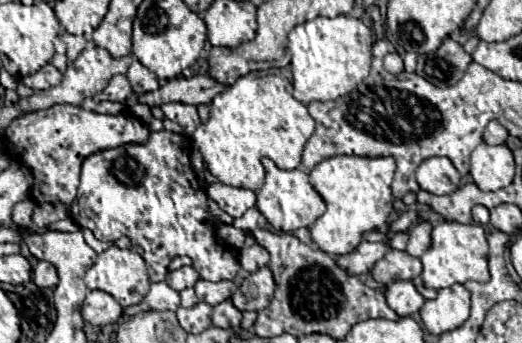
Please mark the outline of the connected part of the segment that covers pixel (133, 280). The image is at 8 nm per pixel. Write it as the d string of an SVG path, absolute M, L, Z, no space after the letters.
M110 246L108 250L104 250L102 254L98 254L96 264L86 272L84 282L90 290L104 290L108 292L122 308L140 304L142 298L148 294L150 288L150 280L146 274L146 264L142 260L142 256L134 250L122 250L118 246Z

